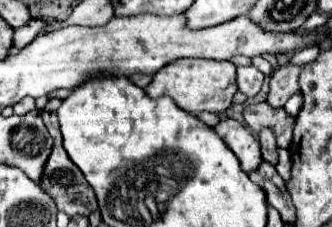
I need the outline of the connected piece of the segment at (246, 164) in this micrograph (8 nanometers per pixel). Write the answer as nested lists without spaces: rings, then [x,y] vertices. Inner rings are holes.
[[[225,118],[219,122],[219,126],[215,126],[215,132],[235,152],[235,156],[239,158],[241,168],[245,172],[253,172],[259,168],[259,164],[263,162],[261,148],[259,148],[257,138],[253,138],[253,134],[249,132],[247,126],[243,126],[241,122],[237,122],[233,118]]]

